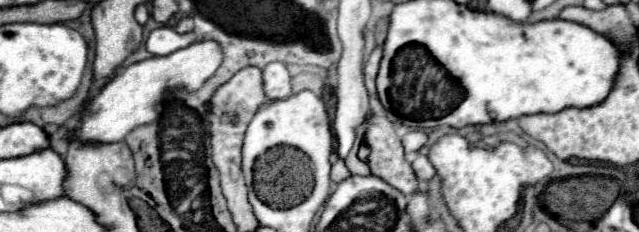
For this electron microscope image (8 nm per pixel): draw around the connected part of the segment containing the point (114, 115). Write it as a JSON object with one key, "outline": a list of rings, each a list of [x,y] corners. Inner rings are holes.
{"outline":[[[195,41],[185,49],[179,49],[165,57],[151,57],[139,63],[133,63],[121,69],[103,89],[101,93],[87,103],[81,113],[83,127],[81,131],[69,131],[67,137],[79,135],[89,143],[115,143],[123,141],[127,133],[141,125],[151,125],[157,121],[157,105],[161,97],[169,89],[189,89],[189,93],[197,91],[221,65],[223,53],[217,41]]]}

